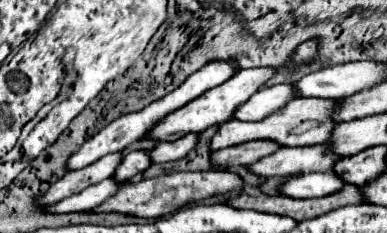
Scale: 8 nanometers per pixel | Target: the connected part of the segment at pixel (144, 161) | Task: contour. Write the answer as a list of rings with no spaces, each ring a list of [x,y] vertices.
[[[132,151],[132,153],[128,153],[124,159],[122,159],[122,163],[120,163],[120,167],[116,167],[116,171],[114,171],[114,179],[120,179],[120,183],[126,183],[126,181],[130,181],[134,175],[138,175],[138,173],[142,173],[144,169],[148,169],[150,167],[150,159],[148,159],[148,151]]]

